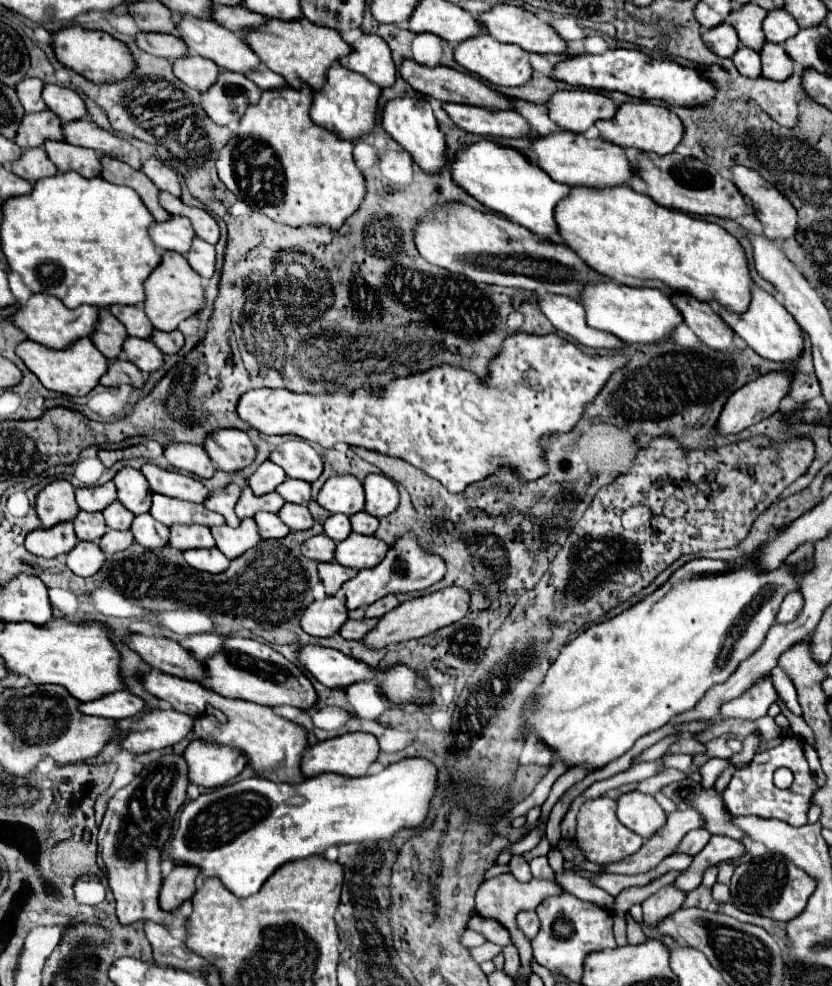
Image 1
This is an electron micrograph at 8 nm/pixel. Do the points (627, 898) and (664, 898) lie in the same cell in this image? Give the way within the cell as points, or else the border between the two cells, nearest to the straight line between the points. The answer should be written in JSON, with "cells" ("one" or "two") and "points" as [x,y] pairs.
{"cells":"two","points":[[641,904],[643,904],[645,899],[653,895],[654,892],[657,892],[658,888],[666,887],[666,884],[671,884],[675,881]]}

